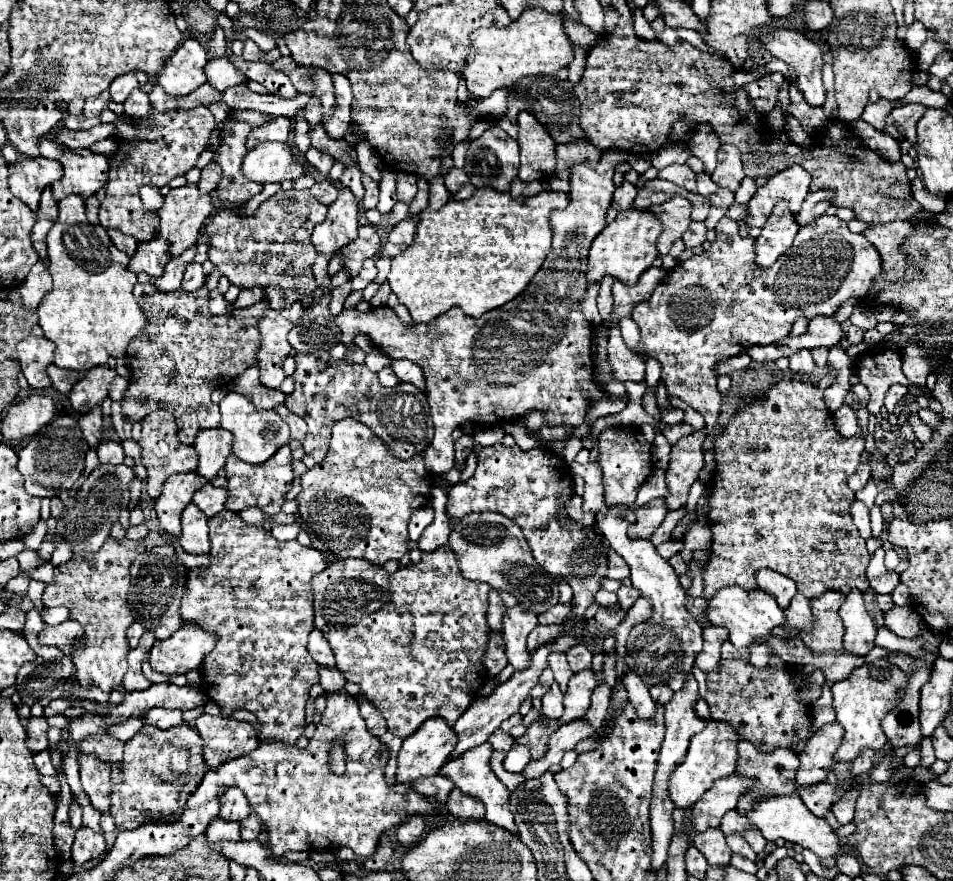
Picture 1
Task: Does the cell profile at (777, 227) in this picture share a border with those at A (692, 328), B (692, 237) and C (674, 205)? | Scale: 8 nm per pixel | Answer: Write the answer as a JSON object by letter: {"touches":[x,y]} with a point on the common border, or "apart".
{"A":{"touches":[778,258]},"B":"apart","C":"apart"}

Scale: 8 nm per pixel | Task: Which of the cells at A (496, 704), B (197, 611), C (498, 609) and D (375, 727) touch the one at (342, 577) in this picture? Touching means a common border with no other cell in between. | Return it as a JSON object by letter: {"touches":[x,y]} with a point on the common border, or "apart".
{"A":{"touches":[464,710]},"B":{"touches":[312,594]},"C":{"touches":[487,609]},"D":{"touches":[377,710]}}

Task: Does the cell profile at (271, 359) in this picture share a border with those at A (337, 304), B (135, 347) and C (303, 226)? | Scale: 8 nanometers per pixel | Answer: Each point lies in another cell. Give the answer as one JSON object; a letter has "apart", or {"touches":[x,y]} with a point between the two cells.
{"A":"apart","B":{"touches":[260,339]},"C":{"touches":[290,306]}}

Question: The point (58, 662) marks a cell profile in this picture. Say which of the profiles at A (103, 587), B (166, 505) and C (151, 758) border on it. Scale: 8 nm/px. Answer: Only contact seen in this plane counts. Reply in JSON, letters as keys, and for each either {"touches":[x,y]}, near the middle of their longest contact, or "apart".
{"A":{"touches":[74,666]},"B":"apart","C":"apart"}

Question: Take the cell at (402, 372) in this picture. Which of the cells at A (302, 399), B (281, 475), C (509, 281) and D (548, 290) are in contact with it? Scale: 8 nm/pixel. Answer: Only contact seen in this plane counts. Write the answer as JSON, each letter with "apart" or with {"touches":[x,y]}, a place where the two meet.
{"A":{"touches":[412,384]},"B":"apart","C":"apart","D":{"touches":[415,364]}}

